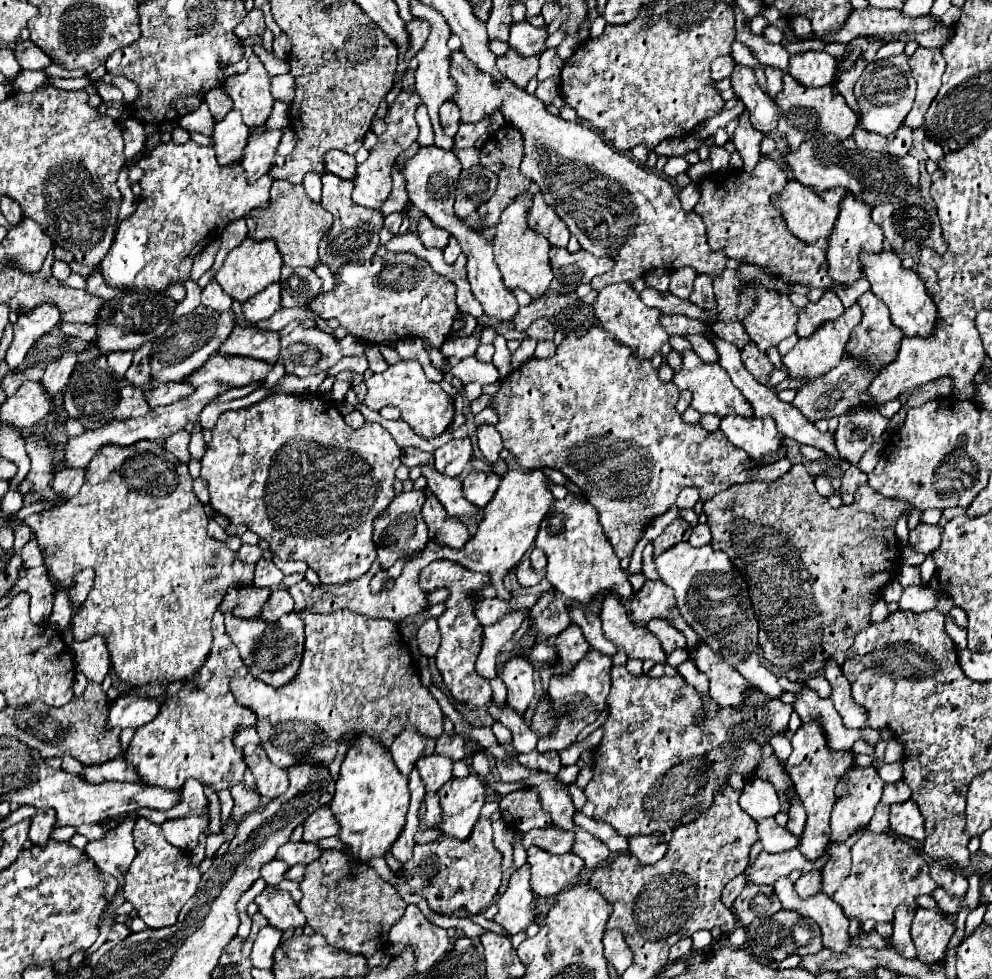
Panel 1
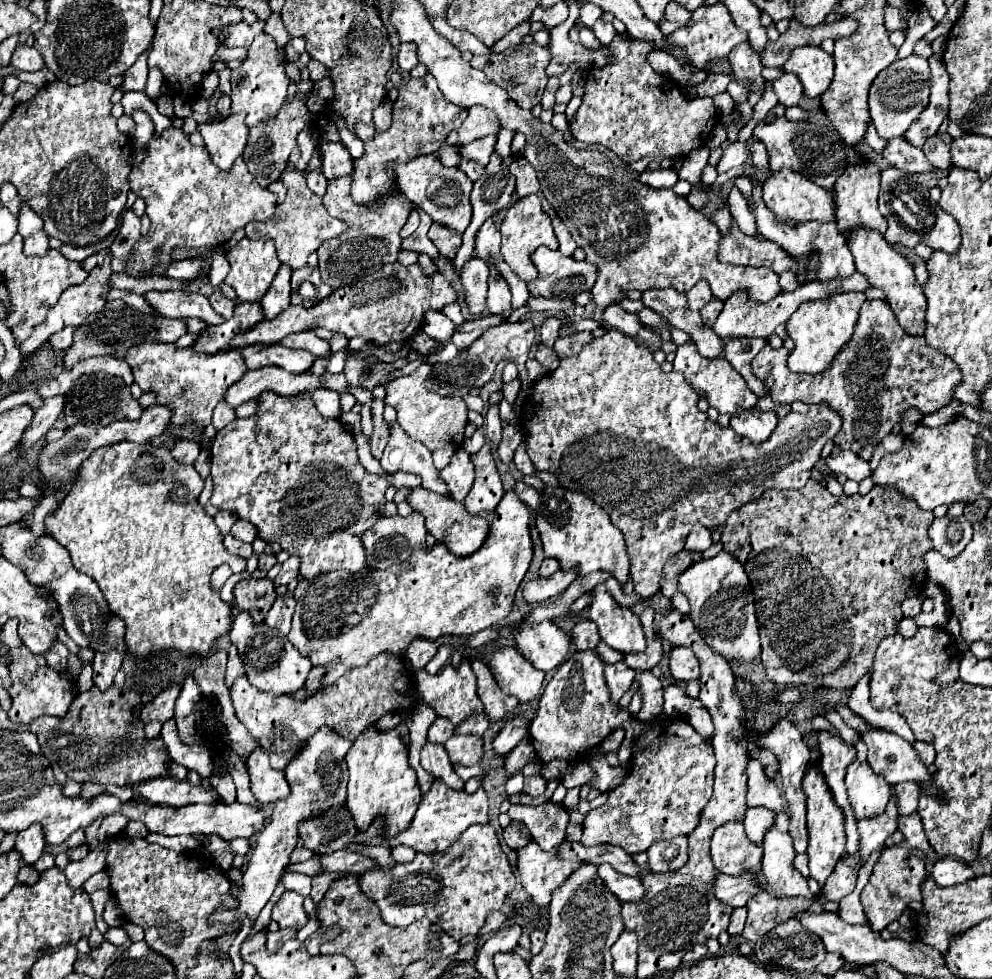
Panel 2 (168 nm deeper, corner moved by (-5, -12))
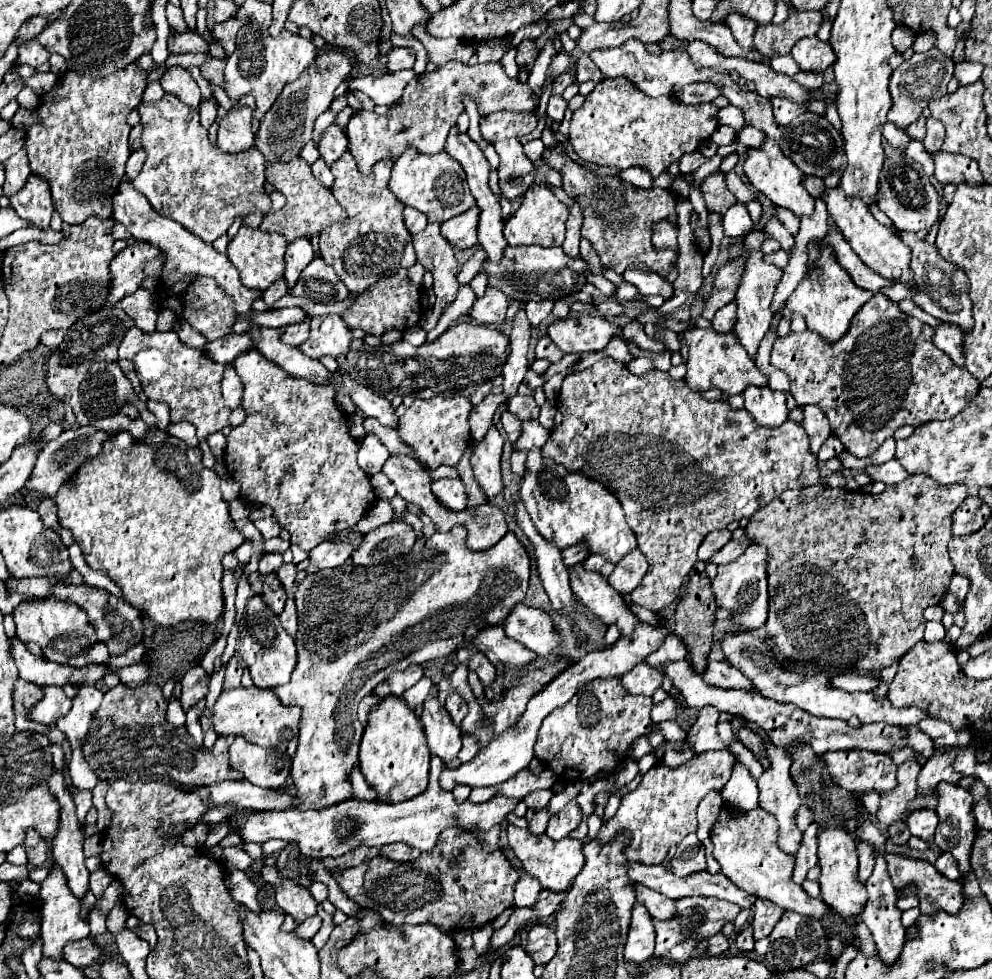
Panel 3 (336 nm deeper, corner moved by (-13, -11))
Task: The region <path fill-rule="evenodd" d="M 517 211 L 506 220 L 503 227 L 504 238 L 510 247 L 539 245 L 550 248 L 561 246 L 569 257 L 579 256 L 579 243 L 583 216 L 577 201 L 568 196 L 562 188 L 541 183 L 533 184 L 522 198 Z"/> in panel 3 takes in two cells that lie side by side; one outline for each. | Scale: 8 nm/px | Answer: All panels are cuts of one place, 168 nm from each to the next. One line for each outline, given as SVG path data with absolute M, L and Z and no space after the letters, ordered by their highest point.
M533 184L525 191L521 203L503 227L504 238L508 246L539 245L544 248L562 246L569 209L558 200L553 191L548 189L548 184Z
M548 184L548 189L554 192L558 200L566 207L568 207L568 217L565 224L565 238L562 243L562 250L569 257L579 256L579 243L581 238L581 226L583 223L583 216L581 207L578 206L577 201L571 196L568 196L562 188L555 187Z

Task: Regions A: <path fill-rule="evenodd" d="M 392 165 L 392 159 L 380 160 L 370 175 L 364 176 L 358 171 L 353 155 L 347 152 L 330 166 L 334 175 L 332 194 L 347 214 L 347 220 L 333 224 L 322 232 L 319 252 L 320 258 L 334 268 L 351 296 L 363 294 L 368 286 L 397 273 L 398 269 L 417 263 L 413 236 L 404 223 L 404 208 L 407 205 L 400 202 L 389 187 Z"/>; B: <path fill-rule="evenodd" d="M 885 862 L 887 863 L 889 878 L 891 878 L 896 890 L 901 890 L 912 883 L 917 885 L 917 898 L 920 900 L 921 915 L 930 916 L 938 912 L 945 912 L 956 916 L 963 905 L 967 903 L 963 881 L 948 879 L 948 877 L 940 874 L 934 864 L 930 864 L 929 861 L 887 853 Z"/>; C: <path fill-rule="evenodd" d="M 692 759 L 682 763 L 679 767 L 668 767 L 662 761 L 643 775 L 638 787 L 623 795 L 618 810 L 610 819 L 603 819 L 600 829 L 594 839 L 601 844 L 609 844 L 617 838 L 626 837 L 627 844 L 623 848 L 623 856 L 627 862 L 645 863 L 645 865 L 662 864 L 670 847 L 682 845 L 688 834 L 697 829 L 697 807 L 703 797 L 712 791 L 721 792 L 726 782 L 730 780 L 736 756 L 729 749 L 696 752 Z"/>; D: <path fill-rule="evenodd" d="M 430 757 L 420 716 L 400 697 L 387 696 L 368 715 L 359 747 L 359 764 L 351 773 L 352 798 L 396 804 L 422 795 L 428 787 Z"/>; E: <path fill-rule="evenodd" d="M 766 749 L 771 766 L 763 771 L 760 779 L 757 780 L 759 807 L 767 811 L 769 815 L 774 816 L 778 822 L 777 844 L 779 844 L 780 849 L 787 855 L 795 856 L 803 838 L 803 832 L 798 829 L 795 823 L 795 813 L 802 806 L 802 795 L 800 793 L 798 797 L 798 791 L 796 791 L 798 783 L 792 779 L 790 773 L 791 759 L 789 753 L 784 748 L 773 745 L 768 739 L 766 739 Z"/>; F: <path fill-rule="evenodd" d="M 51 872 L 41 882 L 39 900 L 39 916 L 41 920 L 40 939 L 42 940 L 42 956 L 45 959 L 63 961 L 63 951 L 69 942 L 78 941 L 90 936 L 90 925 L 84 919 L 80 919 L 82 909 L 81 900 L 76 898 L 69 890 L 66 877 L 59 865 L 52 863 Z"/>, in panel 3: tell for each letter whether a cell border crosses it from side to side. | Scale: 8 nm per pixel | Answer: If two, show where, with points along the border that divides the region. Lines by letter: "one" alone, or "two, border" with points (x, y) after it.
A: one
B: one
C: one
D: two, border (359, 764), (358, 768), (363, 778), (375, 792), (377, 799)
E: one
F: one

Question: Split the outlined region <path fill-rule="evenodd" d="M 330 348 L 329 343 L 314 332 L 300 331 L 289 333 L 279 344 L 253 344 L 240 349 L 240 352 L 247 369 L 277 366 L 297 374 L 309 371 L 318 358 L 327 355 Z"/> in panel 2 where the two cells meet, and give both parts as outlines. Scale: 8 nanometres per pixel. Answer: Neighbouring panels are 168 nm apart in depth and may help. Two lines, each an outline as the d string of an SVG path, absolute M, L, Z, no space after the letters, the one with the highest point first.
M312 331L289 333L283 340L280 340L280 344L287 348L309 350L309 352L315 353L317 359L327 355L328 350L331 348L326 340L321 340Z
M280 343L271 346L253 344L240 349L240 352L247 369L251 370L264 366L277 366L297 374L309 371L317 360L315 353L309 350L287 348Z

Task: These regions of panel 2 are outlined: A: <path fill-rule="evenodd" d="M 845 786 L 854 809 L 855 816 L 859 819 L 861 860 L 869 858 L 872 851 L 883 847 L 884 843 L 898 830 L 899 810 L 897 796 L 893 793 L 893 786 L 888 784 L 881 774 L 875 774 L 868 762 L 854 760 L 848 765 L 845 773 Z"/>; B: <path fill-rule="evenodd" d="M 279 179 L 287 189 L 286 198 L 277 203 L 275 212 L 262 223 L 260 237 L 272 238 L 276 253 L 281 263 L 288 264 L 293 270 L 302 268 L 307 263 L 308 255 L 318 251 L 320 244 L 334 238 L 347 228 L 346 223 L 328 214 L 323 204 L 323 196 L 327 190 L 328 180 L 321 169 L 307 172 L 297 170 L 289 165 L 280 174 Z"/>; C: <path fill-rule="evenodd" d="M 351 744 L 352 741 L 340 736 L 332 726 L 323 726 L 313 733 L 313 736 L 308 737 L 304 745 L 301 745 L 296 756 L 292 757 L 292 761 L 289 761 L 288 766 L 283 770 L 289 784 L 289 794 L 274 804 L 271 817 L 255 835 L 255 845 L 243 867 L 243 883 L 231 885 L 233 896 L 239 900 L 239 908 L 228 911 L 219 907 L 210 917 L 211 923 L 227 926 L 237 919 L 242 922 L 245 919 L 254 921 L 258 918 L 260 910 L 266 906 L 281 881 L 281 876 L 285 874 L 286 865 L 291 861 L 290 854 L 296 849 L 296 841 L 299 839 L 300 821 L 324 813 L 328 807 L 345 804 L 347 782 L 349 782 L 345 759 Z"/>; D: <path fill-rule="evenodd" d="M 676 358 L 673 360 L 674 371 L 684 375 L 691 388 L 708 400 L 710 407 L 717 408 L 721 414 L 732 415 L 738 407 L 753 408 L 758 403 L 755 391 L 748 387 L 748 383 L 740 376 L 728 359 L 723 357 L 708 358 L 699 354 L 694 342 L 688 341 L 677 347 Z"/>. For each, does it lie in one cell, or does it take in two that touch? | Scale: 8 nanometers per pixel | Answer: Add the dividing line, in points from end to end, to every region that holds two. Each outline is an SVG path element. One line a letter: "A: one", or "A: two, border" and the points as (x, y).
A: two, border (893, 793), (880, 814), (859, 819)
B: two, border (305, 175), (306, 184), (322, 197)
C: one
D: one

